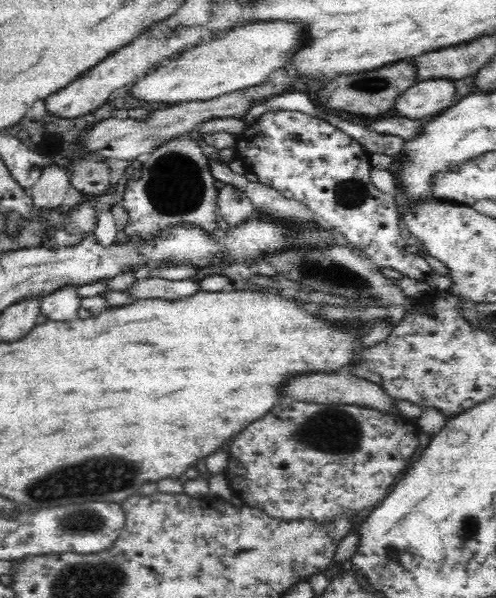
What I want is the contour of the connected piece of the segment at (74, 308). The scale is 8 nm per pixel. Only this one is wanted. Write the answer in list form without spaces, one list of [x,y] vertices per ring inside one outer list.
[[[65,285],[49,295],[45,295],[39,302],[40,313],[51,321],[69,321],[84,315],[80,306],[80,299],[76,294],[77,287]]]

